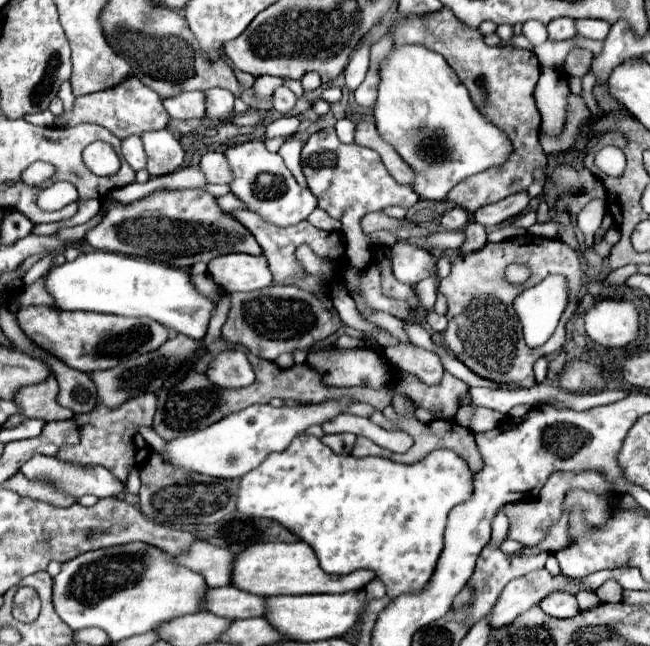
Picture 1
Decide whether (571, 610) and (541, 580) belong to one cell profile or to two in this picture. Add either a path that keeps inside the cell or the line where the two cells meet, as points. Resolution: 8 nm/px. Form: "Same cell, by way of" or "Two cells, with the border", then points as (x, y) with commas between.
Two cells, with the border (539, 605), (541, 603), (541, 600), (543, 600), (545, 596), (551, 594), (551, 592), (567, 591), (571, 594), (576, 595)

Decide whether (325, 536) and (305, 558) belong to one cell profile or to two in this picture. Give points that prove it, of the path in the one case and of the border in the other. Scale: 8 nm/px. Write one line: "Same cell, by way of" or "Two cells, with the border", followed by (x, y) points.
Two cells, with the border (298, 541), (306, 542), (311, 546), (315, 551), (321, 568), (329, 574), (347, 575), (359, 570), (370, 570), (372, 573), (375, 573), (376, 577)

